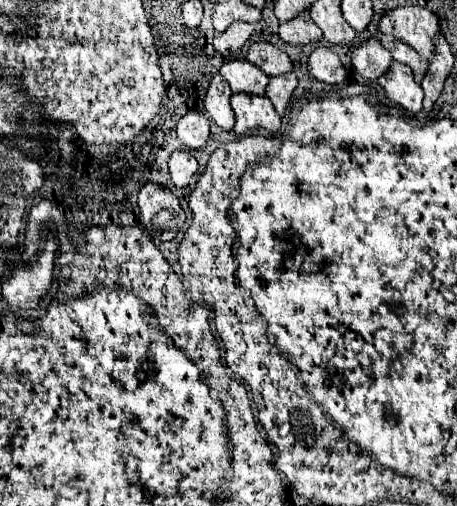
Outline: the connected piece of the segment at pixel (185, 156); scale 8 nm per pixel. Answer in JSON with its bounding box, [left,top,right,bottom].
[169,152,197,188]

